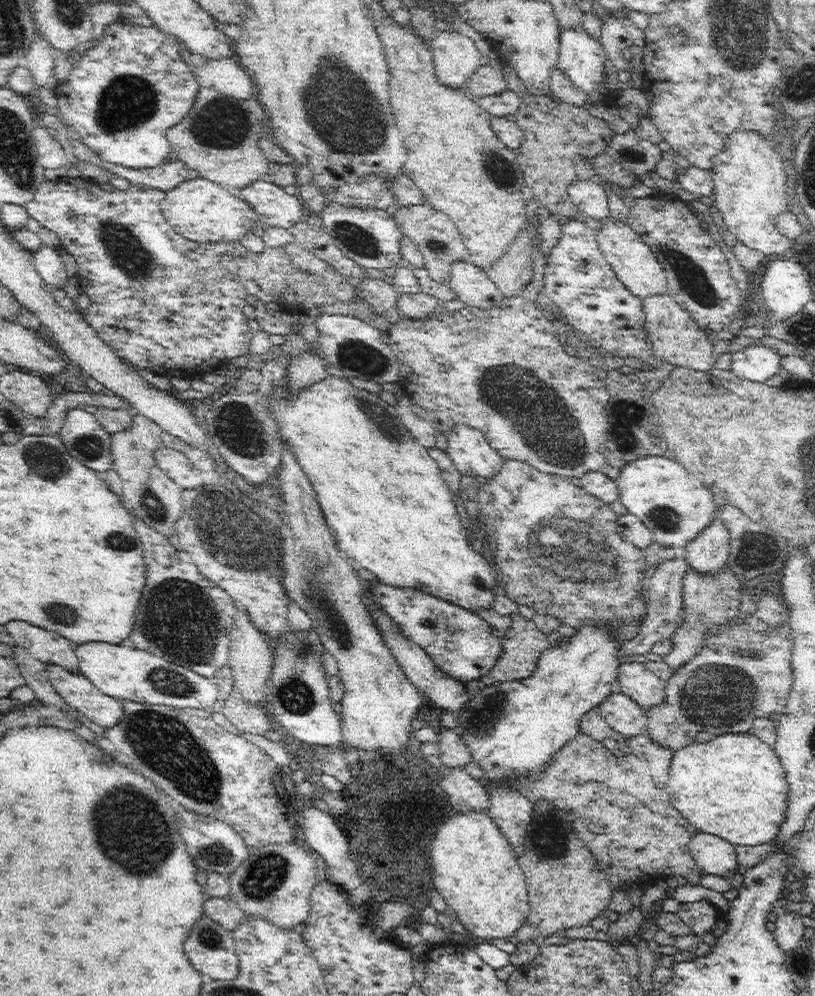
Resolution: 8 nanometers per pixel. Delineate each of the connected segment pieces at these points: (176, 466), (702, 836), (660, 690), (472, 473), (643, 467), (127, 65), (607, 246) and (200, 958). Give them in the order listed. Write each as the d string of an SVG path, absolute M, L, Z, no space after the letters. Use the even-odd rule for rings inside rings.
M162 446L153 456L157 468L160 468L182 490L196 489L203 485L202 474L197 471L184 452Z
M698 830L689 847L705 873L729 878L737 872L735 844L725 838Z
M619 663L616 682L621 692L636 701L644 712L664 702L665 683L642 663Z
M456 425L447 433L448 458L461 476L492 480L504 461L478 430Z
M646 456L628 464L621 470L616 484L619 489L619 500L628 509L628 512L638 516L640 521L653 534L653 541L667 545L680 551L688 541L694 540L704 532L714 520L718 519L720 507L714 503L714 494L702 486L692 474L688 474L678 462L666 456Z
M121 19L107 26L104 40L100 42L100 46L89 47L87 50L82 49L71 59L74 62L74 68L70 76L68 76L68 80L65 80L63 83L60 82L60 84L54 88L57 94L57 110L60 113L61 120L65 124L68 123L75 128L82 143L95 152L96 156L98 156L102 162L110 162L110 164L124 168L128 167L132 170L140 170L162 164L162 160L167 158L171 151L170 143L165 137L166 130L187 116L186 112L192 108L192 102L194 102L194 96L196 96L199 86L196 82L195 73L190 70L188 65L186 65L180 55L178 55L175 43L170 41L165 35L162 35L162 33L154 27L140 27L134 23L130 23L128 20Z
M606 219L597 234L597 241L604 258L608 261L618 281L630 291L630 295L643 301L653 296L669 294L667 277L658 259L654 257L650 247L638 239L638 235L630 229L628 224L607 222Z
M205 911L192 924L184 952L202 972L202 980L232 980L237 975L239 961L231 932Z

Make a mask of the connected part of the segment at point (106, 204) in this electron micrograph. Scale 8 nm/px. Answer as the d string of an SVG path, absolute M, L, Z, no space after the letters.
M60 178L56 181L45 181L36 189L34 196L25 204L27 214L39 222L40 227L48 228L54 231L61 240L60 248L70 253L79 266L79 274L77 278L91 298L88 308L81 311L81 315L92 325L92 328L103 338L104 342L112 347L112 350L122 362L134 366L135 370L151 370L156 374L164 376L178 376L184 380L192 380L202 375L210 376L213 368L222 366L226 360L230 358L238 358L242 354L248 352L248 344L252 340L253 331L246 323L247 319L242 313L242 308L248 304L246 298L248 293L240 282L242 274L240 266L244 262L246 266L246 254L248 249L244 247L239 239L228 241L198 241L194 239L184 238L184 235L177 233L164 218L161 210L161 202L165 199L167 191L160 188L144 186L143 184L132 183L130 188L125 191L115 189L112 192L104 191L102 185L85 178L76 178L76 180L68 180L68 178Z

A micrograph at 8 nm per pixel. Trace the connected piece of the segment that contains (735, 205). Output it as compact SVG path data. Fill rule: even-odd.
M736 132L726 148L713 158L713 192L717 208L723 217L727 232L730 232L736 243L762 253L782 254L790 248L790 240L783 239L776 232L776 218L780 212L786 210L788 200L786 193L790 179L786 174L786 162L778 150L770 143L762 140L758 134L752 132Z

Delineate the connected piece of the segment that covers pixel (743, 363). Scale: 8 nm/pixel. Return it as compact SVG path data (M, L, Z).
M755 346L733 351L731 372L735 377L753 383L765 383L778 374L780 354L764 346Z

